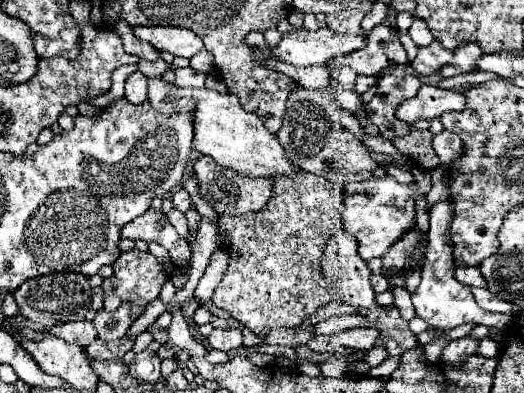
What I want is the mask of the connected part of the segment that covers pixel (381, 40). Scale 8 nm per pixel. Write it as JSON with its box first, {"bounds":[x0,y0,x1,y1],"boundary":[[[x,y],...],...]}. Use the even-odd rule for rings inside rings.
{"bounds":[324,20,408,86],"boundary":[[[386,20],[366,36],[366,46],[364,48],[354,50],[346,56],[328,60],[324,64],[324,68],[328,70],[330,86],[334,86],[334,82],[336,82],[334,72],[336,72],[338,66],[350,66],[356,74],[374,76],[374,74],[382,74],[382,70],[392,68],[396,64],[406,64],[408,62],[406,60],[406,50],[400,44],[396,32],[398,32],[396,26]]]}

